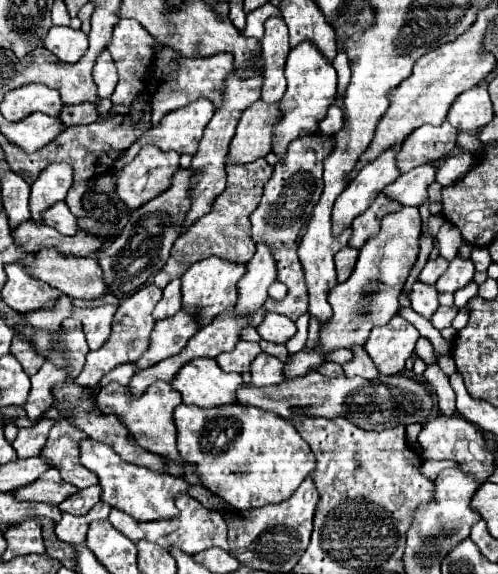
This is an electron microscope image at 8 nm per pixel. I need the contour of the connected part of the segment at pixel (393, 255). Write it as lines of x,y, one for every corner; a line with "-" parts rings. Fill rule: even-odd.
403,207
401,211
387,215
381,221
379,237
369,239
357,259
357,267
353,275
345,281
333,287
329,293
329,305
333,309
333,317
329,323
321,325
321,347
317,351
303,349
289,357
285,363
285,377
303,377
309,373
309,369
319,367
325,363
325,353
339,349
339,347
353,347
353,345
365,345
369,333
377,325
385,325
399,313
399,293
407,281
407,275
417,259
419,251
419,239
421,235
421,215
417,207

